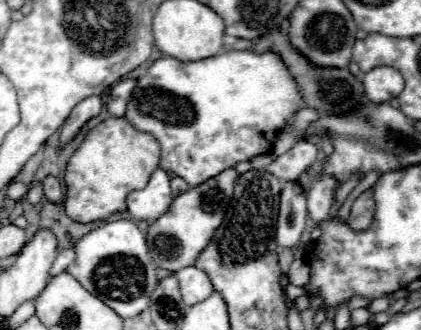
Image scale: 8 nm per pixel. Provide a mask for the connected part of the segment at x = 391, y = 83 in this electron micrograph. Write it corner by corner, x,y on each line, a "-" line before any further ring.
376,67
364,75
366,97
380,105
398,97
404,89
404,77
392,67

